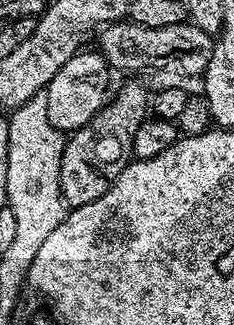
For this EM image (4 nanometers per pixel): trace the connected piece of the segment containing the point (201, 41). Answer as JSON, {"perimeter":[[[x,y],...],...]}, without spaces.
{"perimeter":[[[116,22],[106,25],[102,29],[102,36],[101,55],[116,73],[150,73],[152,70],[168,68],[177,74],[202,76],[209,66],[213,47],[213,36],[188,22],[173,26],[137,26],[130,22]]]}

